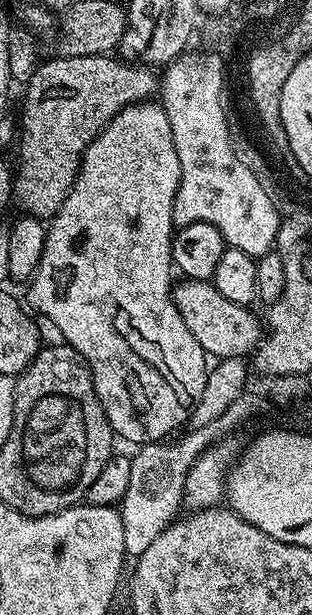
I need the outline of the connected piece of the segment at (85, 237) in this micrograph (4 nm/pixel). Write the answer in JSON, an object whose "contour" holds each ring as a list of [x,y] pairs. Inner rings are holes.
{"contour":[[[149,99],[139,101],[137,105],[128,105],[120,110],[114,119],[108,122],[108,126],[96,136],[86,147],[83,157],[80,158],[80,173],[72,185],[72,190],[62,207],[55,216],[49,220],[46,235],[46,247],[42,251],[40,266],[32,276],[28,289],[27,304],[33,310],[37,309],[50,324],[56,325],[61,333],[63,344],[70,346],[88,364],[88,370],[94,383],[94,391],[98,395],[98,403],[102,403],[102,411],[110,423],[113,434],[124,441],[133,441],[133,446],[139,447],[152,442],[163,442],[175,431],[179,425],[189,424],[192,410],[196,408],[202,399],[206,379],[210,368],[210,358],[204,352],[204,348],[190,335],[186,323],[182,323],[182,315],[178,315],[178,307],[174,307],[172,290],[174,288],[174,266],[172,264],[172,238],[174,226],[172,224],[172,208],[174,207],[174,195],[178,191],[180,182],[180,164],[178,163],[178,151],[174,151],[174,139],[170,135],[170,119],[166,119],[163,105]]]}

